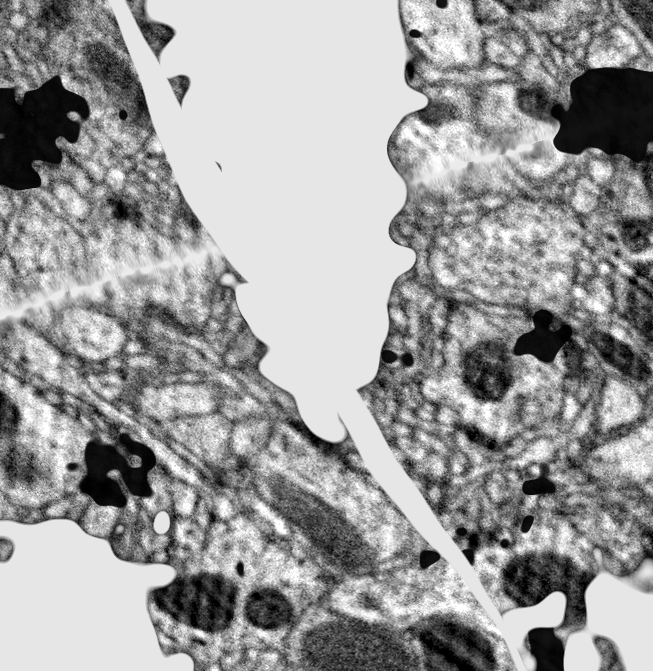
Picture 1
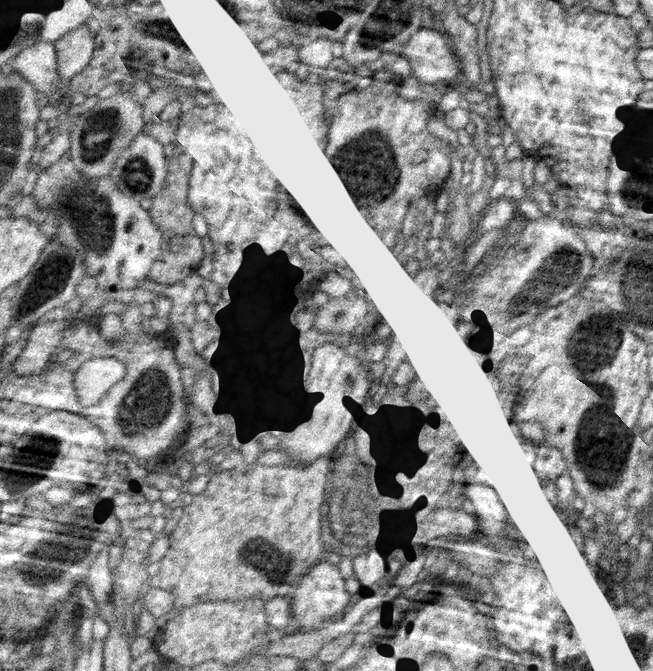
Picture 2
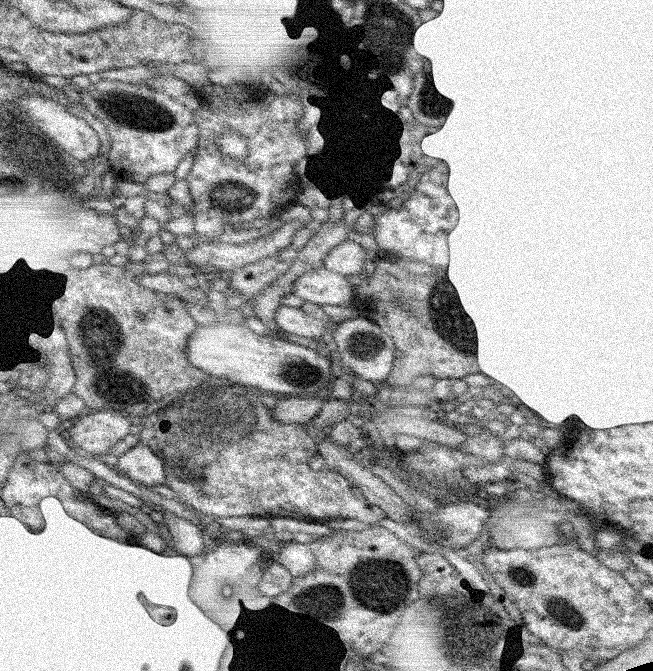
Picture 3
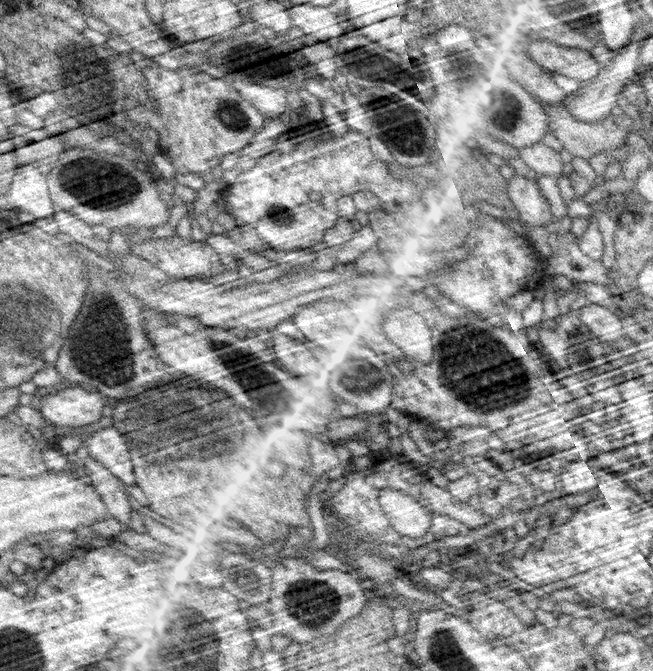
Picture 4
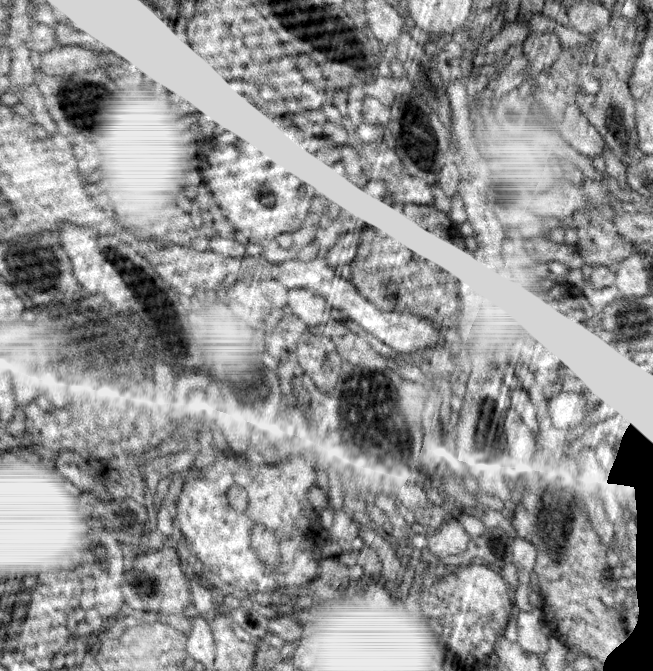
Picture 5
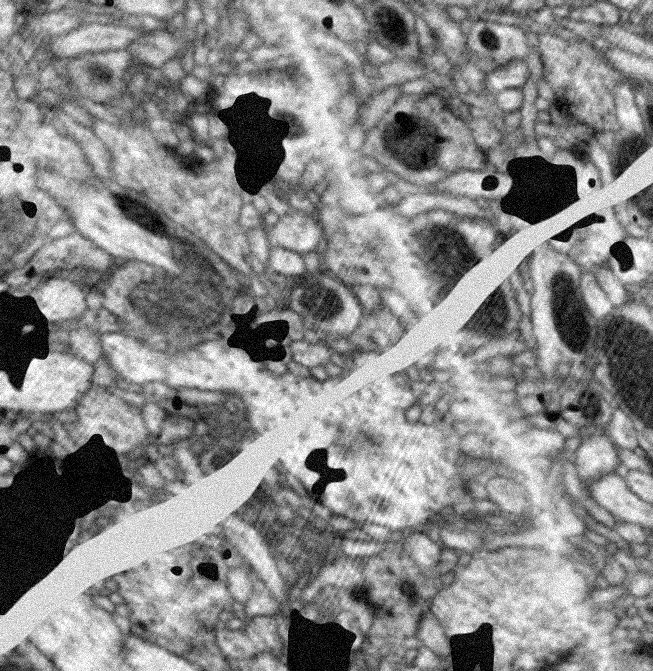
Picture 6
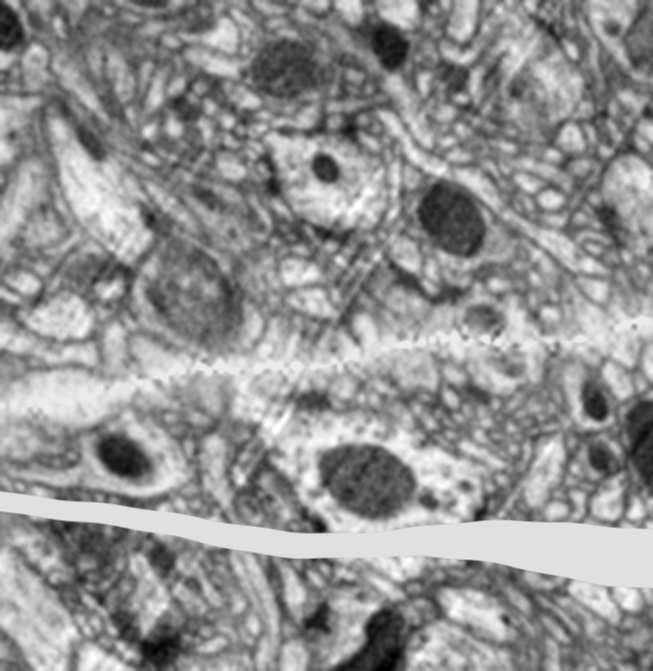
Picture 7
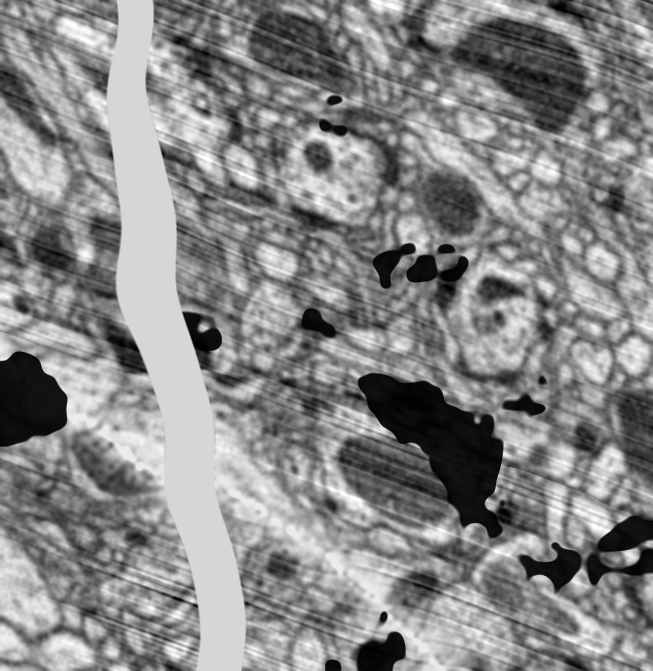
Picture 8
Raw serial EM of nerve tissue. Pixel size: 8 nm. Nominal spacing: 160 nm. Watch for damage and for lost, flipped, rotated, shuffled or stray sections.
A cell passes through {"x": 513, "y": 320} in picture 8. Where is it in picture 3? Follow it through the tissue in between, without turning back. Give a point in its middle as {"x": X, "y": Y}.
{"x": 459, "y": 323}

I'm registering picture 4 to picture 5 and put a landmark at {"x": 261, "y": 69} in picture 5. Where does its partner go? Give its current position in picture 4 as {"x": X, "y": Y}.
{"x": 231, "y": 124}

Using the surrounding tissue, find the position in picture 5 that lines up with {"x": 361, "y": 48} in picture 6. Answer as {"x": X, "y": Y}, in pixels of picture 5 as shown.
{"x": 380, "y": 146}

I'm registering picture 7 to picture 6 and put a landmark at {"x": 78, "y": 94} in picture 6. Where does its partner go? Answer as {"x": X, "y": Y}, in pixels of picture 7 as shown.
{"x": 124, "y": 105}

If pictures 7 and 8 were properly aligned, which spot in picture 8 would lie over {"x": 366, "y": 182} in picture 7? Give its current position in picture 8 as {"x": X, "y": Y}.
{"x": 362, "y": 168}

